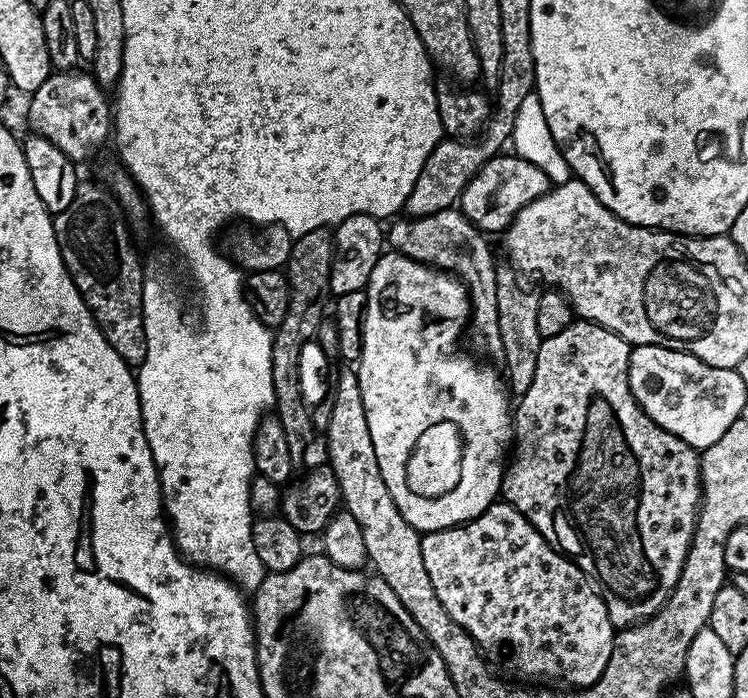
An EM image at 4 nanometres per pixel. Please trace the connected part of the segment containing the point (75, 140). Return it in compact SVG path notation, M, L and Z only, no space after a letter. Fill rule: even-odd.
M68 70L63 74L49 74L46 82L42 82L42 86L38 86L36 92L31 93L28 104L28 124L32 127L31 131L35 135L46 138L50 142L54 142L54 146L58 146L58 150L62 150L62 154L66 154L74 162L81 162L87 156L92 156L100 148L100 143L104 139L109 139L110 129L114 124L114 112L110 107L110 96L105 89L96 81L95 76L87 71Z

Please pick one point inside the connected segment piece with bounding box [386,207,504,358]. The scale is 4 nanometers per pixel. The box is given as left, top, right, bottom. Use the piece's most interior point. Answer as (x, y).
(446, 240)

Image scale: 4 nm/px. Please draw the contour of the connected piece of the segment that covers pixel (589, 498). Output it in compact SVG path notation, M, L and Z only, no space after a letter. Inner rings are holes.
M579 318L573 319L571 324L568 324L553 336L545 336L540 341L540 349L538 350L538 366L534 366L534 378L530 381L530 390L526 390L519 397L520 405L515 405L514 408L514 452L516 448L516 457L511 457L510 463L507 465L504 473L504 481L500 484L500 490L503 499L524 515L526 519L546 538L546 542L551 544L553 548L560 549L569 560L573 560L582 571L588 575L588 579L602 586L599 589L599 594L606 602L606 610L610 614L610 622L617 629L627 628L629 624L638 624L642 620L650 619L659 608L670 598L670 594L674 590L674 586L678 582L678 578L682 574L682 566L686 562L686 554L692 545L692 535L696 529L696 513L700 510L700 458L697 449L690 447L686 442L682 442L674 434L670 434L666 430L662 430L662 426L658 426L650 417L642 410L642 406L634 398L634 394L630 390L630 382L628 381L628 367L630 366L630 354L632 353L633 345L627 344L618 334L614 334L610 330L606 330L602 326L592 324L588 320Z

